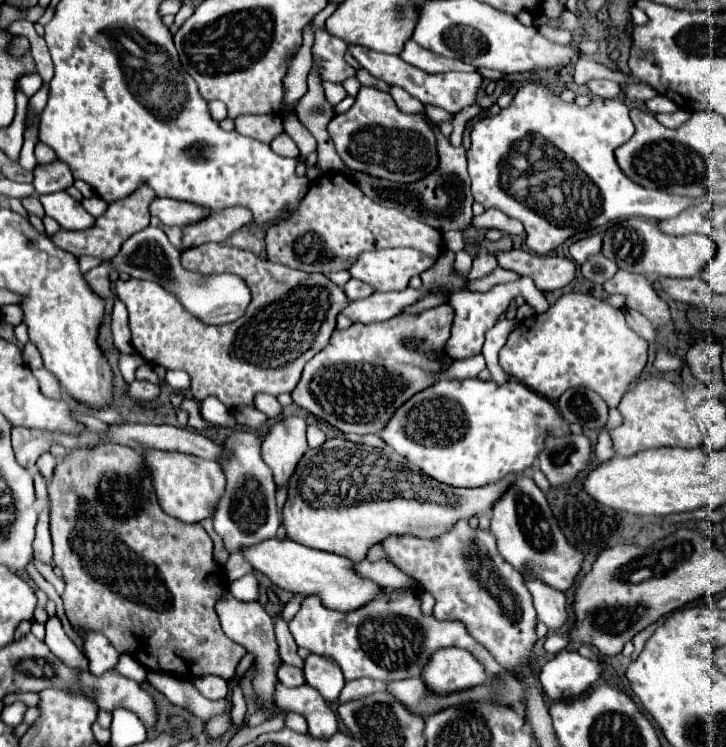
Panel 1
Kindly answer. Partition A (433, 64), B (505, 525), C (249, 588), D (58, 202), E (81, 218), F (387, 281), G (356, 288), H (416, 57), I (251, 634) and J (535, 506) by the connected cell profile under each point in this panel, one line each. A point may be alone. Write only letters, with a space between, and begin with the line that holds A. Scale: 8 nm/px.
A H
B J
C
D E
F
G
I

